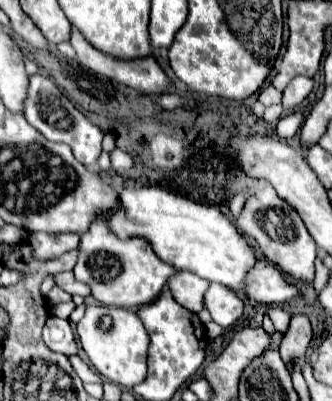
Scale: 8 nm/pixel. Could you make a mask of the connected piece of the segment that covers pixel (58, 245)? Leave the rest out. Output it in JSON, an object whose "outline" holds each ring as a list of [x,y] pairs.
{"outline":[[[32,234],[30,236],[30,246],[32,246],[32,256],[36,260],[50,260],[50,258],[60,258],[62,254],[76,250],[78,248],[78,234]]]}

